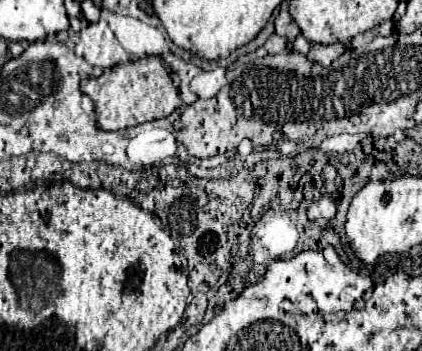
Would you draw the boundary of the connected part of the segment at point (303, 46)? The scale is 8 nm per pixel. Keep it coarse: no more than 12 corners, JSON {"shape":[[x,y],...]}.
{"shape":[[303,36],[295,48],[311,62],[329,66],[349,46],[347,44],[315,44]]}

